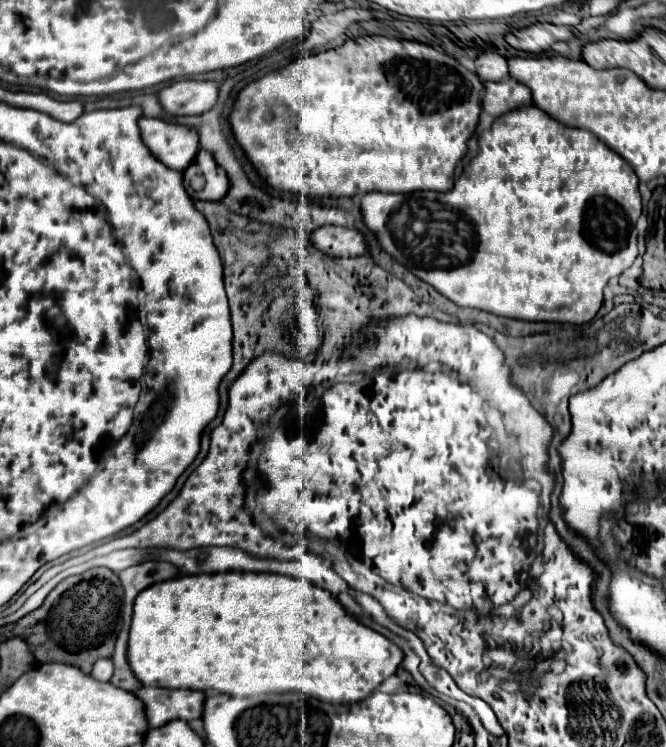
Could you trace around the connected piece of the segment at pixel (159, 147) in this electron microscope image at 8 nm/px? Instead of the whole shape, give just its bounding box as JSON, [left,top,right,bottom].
[138,118,198,172]

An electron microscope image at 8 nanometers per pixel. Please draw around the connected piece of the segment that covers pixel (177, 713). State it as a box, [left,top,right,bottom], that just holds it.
[134,686,206,728]

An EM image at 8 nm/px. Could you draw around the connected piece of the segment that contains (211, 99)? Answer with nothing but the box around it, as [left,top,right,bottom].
[158,80,218,116]

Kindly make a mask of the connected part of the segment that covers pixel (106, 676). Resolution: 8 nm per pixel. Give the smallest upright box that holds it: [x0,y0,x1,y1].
[92,658,112,682]

